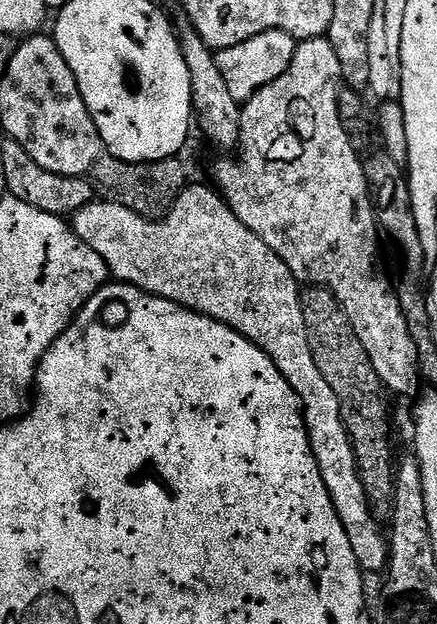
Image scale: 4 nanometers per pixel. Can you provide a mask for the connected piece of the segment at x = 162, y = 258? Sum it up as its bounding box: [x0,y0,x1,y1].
[70,187,390,573]

